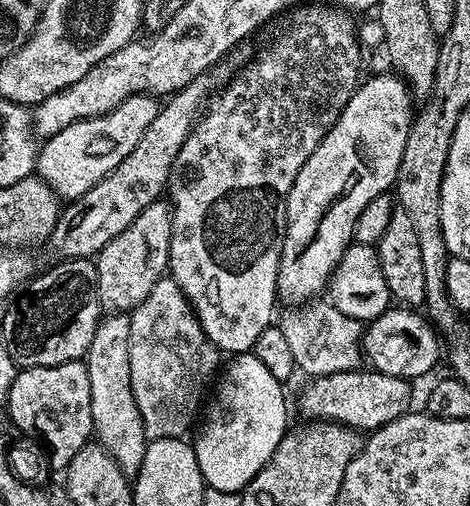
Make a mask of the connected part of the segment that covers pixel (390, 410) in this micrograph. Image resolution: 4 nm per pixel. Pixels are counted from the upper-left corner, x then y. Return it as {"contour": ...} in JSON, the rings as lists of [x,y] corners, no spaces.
{"contour":[[[371,368],[323,374],[309,383],[300,394],[300,414],[304,420],[339,422],[351,430],[371,432],[390,424],[390,420],[398,420],[398,416],[409,413],[411,407],[408,405],[412,402],[413,383],[409,379],[386,376]]]}

